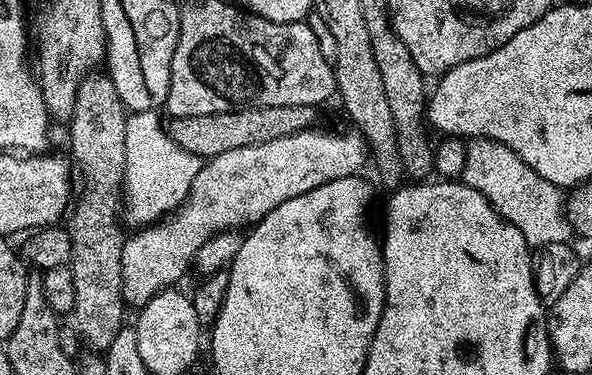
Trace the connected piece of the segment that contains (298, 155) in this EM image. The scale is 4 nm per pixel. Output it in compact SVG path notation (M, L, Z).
M312 127L285 139L272 139L254 147L236 147L221 155L204 160L189 195L172 213L153 225L134 230L126 238L121 251L123 299L128 306L142 307L162 289L180 284L179 280L192 268L197 251L205 239L226 229L253 227L273 207L281 207L288 199L297 199L321 183L354 177L369 161L369 146L358 132L318 133Z

